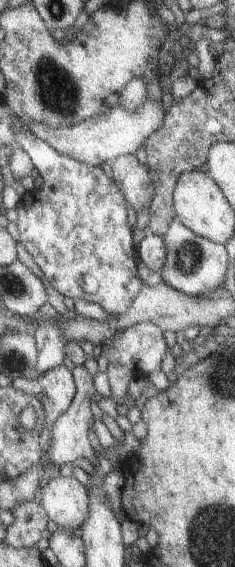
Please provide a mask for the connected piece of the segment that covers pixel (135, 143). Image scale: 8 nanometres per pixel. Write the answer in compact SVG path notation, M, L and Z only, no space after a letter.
M147 96L143 106L136 112L130 112L124 106L114 106L110 112L104 112L85 120L76 126L52 127L48 124L36 121L29 122L29 129L41 138L51 144L60 154L72 156L80 162L90 164L90 166L102 166L102 164L111 164L115 158L122 155L136 154L142 146L146 146L150 136L164 125L167 116L164 102Z

